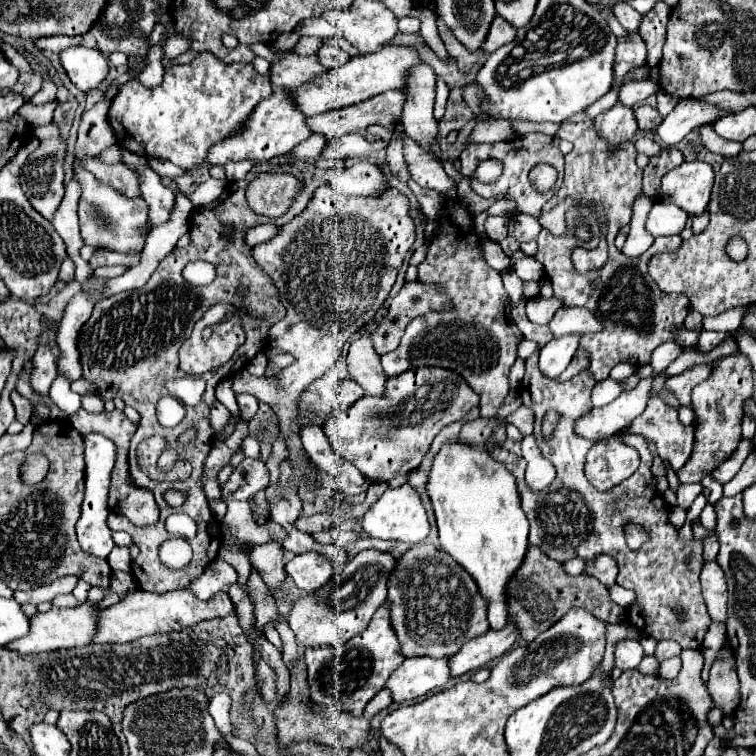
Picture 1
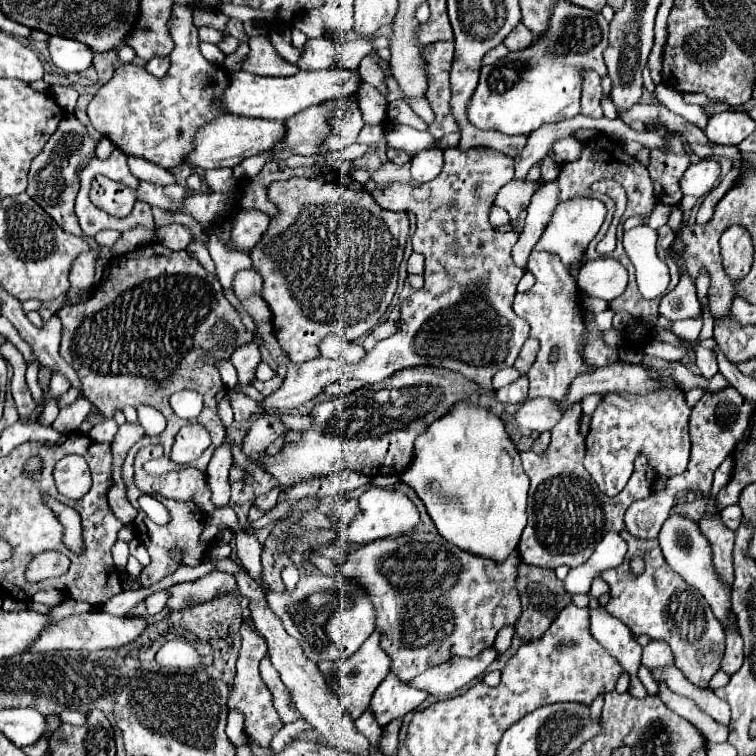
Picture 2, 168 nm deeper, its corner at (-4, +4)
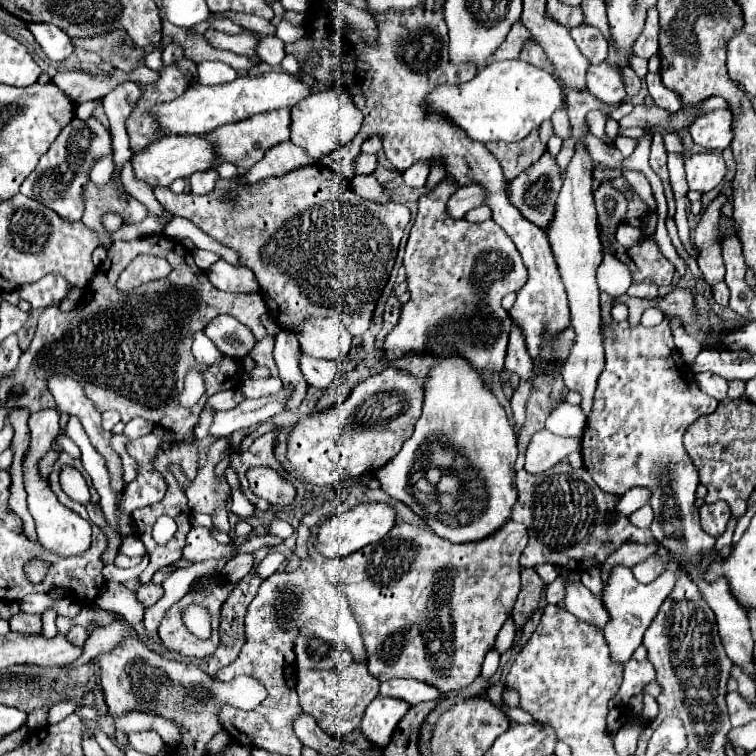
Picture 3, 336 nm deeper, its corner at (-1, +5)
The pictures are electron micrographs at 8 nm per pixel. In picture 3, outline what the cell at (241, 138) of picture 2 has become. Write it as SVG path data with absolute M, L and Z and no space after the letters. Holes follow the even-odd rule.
M184 135L184 137L164 137L158 143L152 143L148 149L132 155L130 163L136 179L148 183L150 187L168 187L178 177L190 177L196 171L204 171L206 165L212 165L214 153L200 135Z

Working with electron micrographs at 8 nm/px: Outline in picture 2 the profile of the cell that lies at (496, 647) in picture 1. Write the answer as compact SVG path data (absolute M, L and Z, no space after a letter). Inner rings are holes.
M491 646L473 658L453 656L441 666L435 666L411 680L411 686L427 690L431 696L447 698L469 684L475 676L483 674L487 666L497 658L497 650Z

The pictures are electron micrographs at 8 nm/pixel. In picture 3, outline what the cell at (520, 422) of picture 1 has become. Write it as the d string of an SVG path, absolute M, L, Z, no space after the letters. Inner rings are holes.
M644 505L638 511L634 511L628 519L636 527L650 527L650 523L652 523L652 507L650 505Z

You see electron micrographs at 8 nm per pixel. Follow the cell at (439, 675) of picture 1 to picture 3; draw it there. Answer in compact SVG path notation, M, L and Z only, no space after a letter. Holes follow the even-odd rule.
M376 697L360 721L362 735L376 747L386 747L408 709L404 701L396 701L394 697Z

